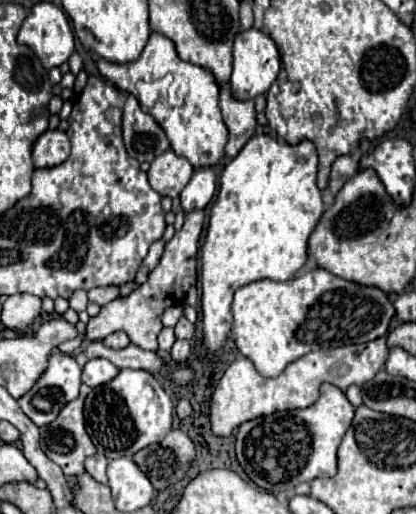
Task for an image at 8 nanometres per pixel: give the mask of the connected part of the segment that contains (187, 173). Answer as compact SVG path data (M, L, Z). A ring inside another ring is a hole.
M166 150L152 160L148 170L148 182L160 196L176 198L190 182L192 174L194 166L184 156L178 156L174 150Z

